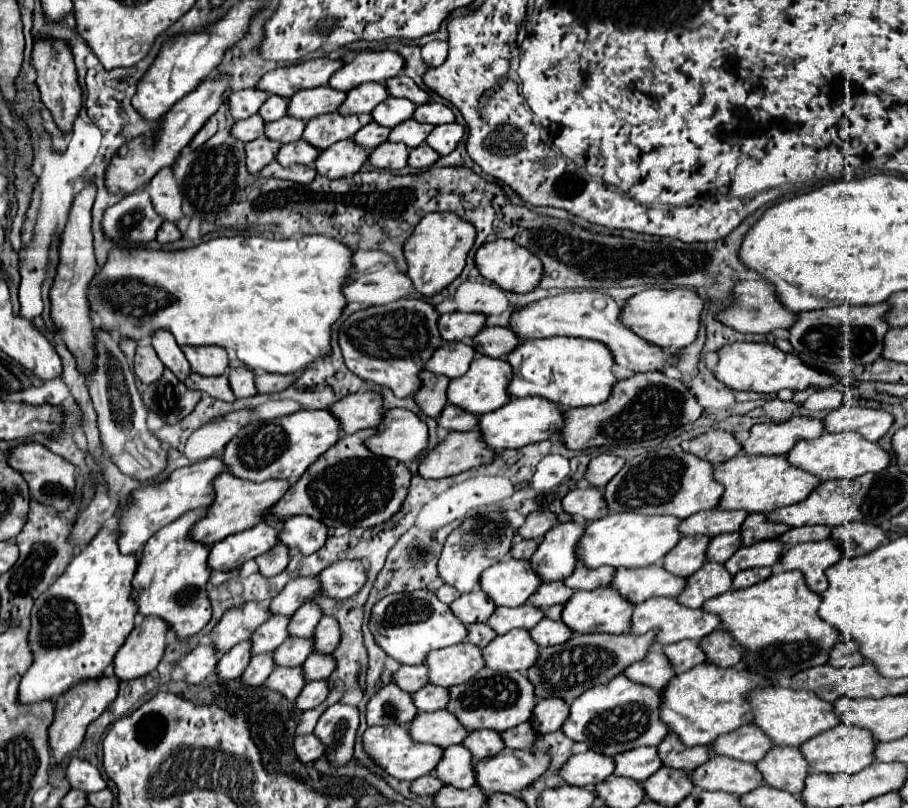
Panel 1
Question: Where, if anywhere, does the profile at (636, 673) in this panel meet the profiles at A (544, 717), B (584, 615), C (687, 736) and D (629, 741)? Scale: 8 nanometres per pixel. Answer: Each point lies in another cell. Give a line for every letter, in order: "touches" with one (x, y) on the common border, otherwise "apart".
A: apart
B: apart
C: touches (667, 683)
D: touches (638, 683)

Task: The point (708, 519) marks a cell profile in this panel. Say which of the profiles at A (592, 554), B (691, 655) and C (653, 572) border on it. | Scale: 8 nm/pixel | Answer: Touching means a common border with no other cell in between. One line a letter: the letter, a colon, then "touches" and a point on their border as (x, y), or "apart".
A: touches (677, 529)
B: apart
C: apart

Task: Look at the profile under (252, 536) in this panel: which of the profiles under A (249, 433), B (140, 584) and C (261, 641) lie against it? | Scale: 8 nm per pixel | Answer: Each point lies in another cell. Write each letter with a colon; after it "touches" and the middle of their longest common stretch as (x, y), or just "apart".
A: apart
B: touches (207, 559)
C: apart

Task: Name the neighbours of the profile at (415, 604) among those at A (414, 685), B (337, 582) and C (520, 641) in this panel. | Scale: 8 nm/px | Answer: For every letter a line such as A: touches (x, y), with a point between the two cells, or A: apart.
A: touches (414, 664)
B: apart
C: apart

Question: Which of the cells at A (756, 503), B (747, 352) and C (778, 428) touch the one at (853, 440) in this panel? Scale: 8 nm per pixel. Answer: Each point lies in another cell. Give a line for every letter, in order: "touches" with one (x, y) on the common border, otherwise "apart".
A: touches (800, 469)
B: apart
C: touches (804, 440)

